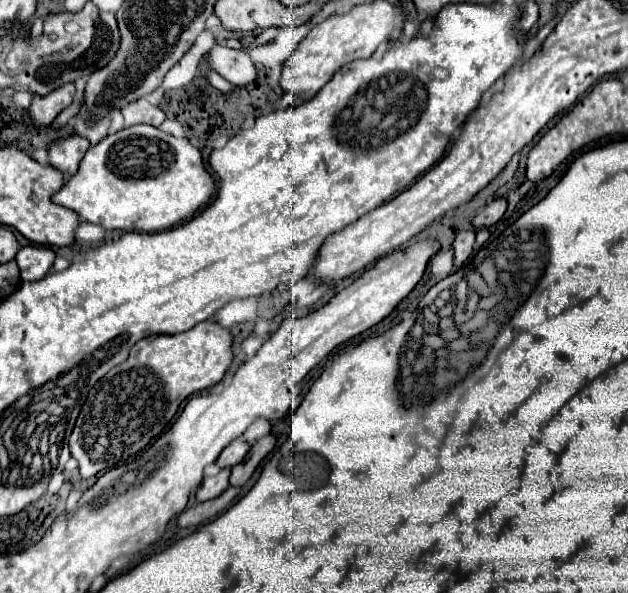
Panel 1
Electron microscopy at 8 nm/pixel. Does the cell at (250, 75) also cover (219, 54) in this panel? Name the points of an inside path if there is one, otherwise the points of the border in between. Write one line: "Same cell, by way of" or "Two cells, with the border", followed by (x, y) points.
Same cell, by way of (229, 75)

